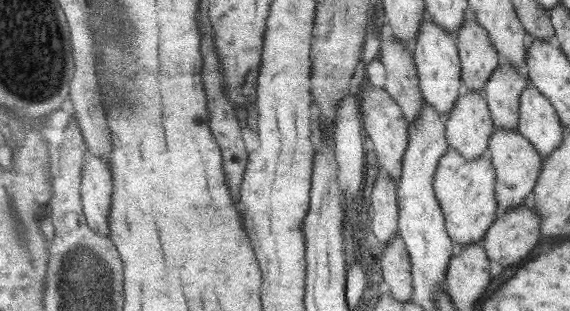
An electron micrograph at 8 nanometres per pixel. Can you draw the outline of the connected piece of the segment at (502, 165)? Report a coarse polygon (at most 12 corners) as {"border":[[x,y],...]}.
{"border":[[495,127],[487,154],[497,203],[523,205],[544,158],[518,130]]}

